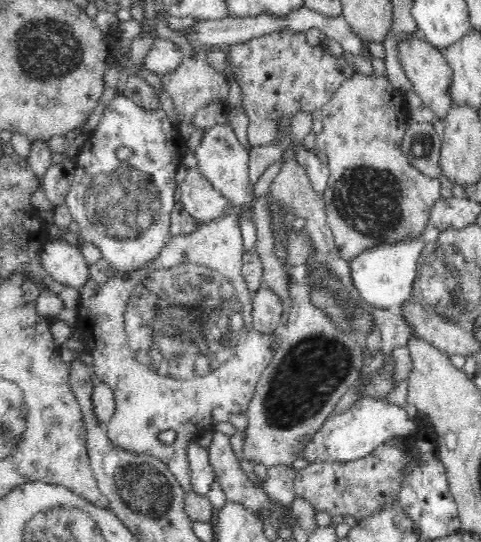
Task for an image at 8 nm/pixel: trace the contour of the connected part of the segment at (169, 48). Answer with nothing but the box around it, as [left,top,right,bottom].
[144,38,184,76]

